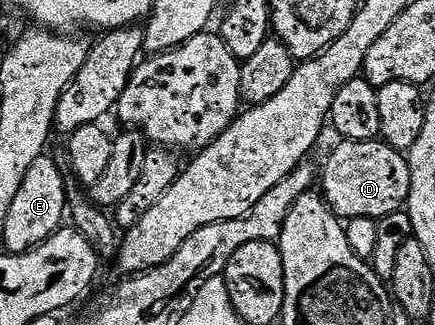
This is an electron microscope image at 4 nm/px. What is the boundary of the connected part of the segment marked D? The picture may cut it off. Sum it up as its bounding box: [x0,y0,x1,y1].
[319,139,411,219]

